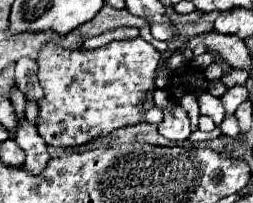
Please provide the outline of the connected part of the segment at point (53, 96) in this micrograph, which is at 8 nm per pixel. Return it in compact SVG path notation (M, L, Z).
M142 37L112 41L98 49L62 49L46 43L38 57L38 79L44 97L38 101L36 127L52 147L78 147L106 137L114 129L138 125L142 103L154 91L154 73L160 53Z

